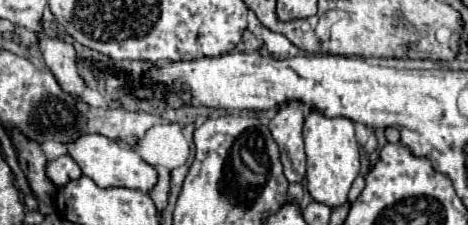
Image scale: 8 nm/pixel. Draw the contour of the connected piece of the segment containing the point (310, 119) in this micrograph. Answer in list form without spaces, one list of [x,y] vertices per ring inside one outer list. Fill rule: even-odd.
[[[313,110],[305,118],[303,138],[307,152],[307,190],[311,200],[319,200],[319,204],[327,204],[329,208],[343,206],[347,202],[349,188],[361,170],[361,156],[353,122],[347,118],[325,118]]]

